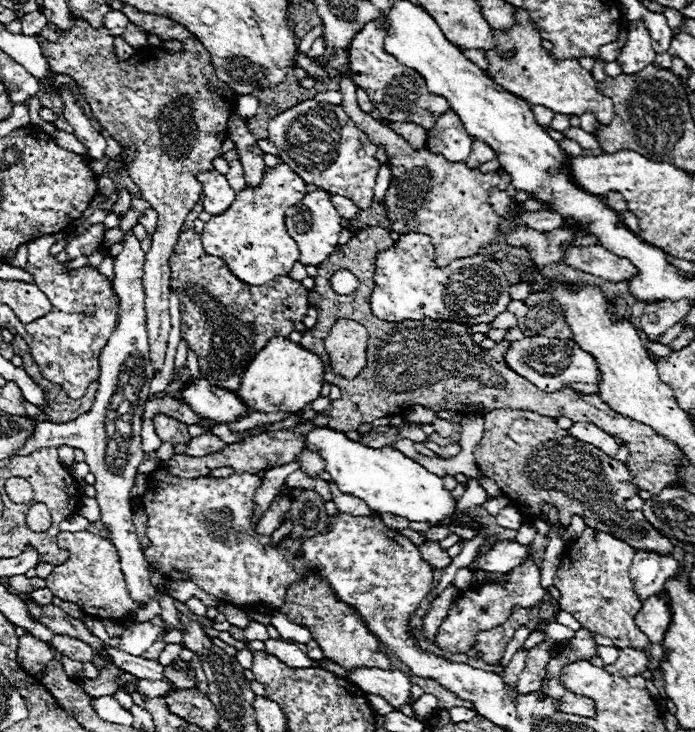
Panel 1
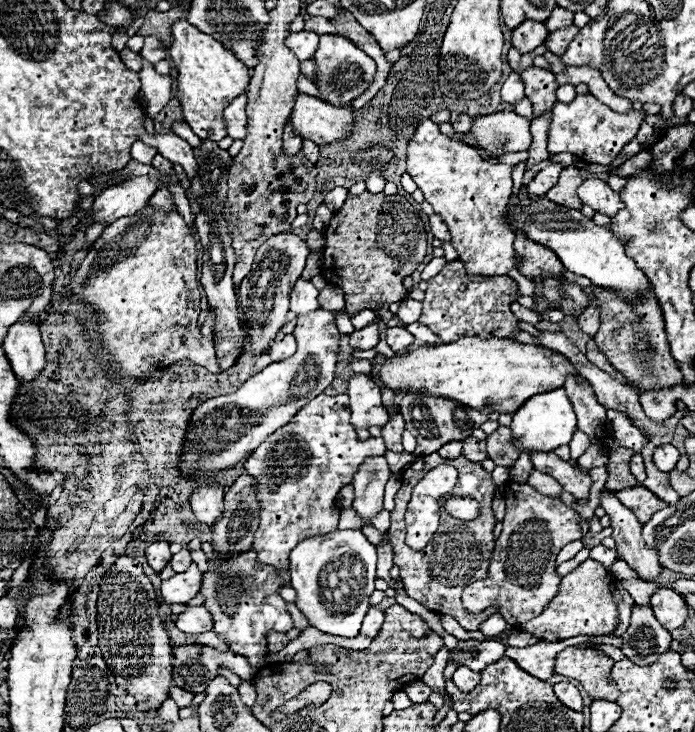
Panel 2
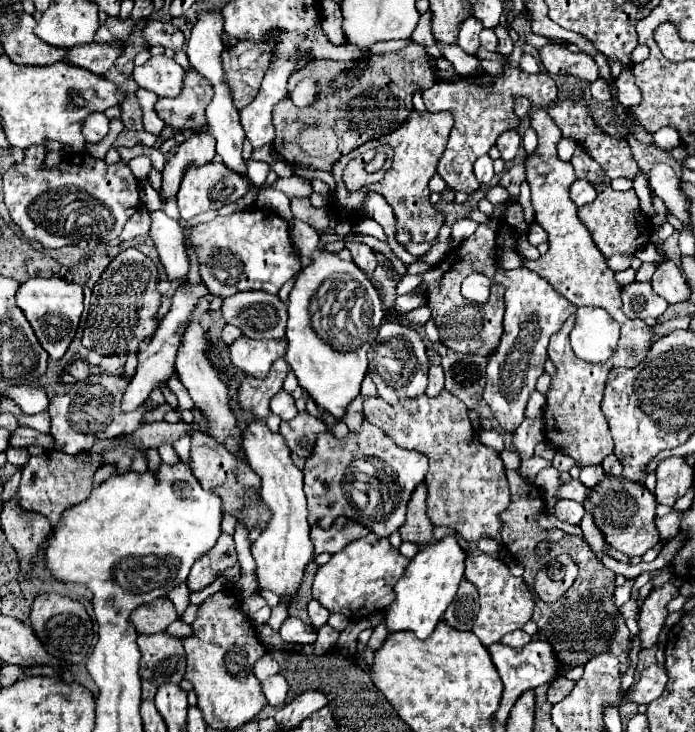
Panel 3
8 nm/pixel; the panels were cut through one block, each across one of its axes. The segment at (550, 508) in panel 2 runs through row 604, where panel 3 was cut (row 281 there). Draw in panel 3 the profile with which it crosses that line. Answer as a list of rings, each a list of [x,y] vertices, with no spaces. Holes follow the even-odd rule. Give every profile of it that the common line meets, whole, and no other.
[[[496,270],[494,280],[488,280],[484,274],[470,274],[462,282],[462,294],[476,304],[488,300],[488,290],[492,282],[500,282],[506,288],[506,314],[504,314],[504,334],[500,346],[494,354],[488,356],[486,368],[486,388],[484,400],[488,402],[494,418],[506,432],[514,432],[524,420],[524,410],[530,394],[536,390],[536,380],[544,370],[548,358],[546,346],[550,336],[566,322],[570,314],[576,312],[576,306],[566,302],[542,276],[532,270]]]

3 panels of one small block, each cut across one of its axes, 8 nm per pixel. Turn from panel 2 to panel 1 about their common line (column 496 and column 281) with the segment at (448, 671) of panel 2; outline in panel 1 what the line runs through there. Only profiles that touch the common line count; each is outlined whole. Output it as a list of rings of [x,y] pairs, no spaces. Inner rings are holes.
[[[266,640],[266,652],[278,656],[282,662],[286,662],[290,668],[310,668],[316,666],[314,660],[310,660],[296,644],[288,644],[284,640]]]

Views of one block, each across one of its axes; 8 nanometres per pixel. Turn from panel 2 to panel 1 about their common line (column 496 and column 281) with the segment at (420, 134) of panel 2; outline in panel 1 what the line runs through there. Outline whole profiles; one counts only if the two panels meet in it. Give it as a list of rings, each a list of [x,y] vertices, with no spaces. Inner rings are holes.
[[[286,164],[266,168],[260,188],[244,188],[236,194],[230,210],[210,218],[202,232],[202,244],[208,254],[220,256],[228,270],[250,286],[260,286],[276,276],[286,276],[294,262],[298,262],[298,246],[288,236],[284,226],[284,212],[288,206],[300,202],[306,194],[306,182]]]

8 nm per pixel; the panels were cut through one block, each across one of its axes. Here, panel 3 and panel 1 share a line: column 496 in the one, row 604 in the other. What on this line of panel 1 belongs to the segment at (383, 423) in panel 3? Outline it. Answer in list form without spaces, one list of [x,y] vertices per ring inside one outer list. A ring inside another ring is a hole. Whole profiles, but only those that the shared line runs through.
[[[530,556],[526,558],[526,562],[522,562],[522,566],[516,566],[510,572],[510,580],[506,584],[486,584],[482,588],[470,588],[458,600],[454,600],[448,616],[438,628],[436,642],[450,653],[467,654],[474,648],[476,634],[480,630],[490,630],[506,622],[514,606],[534,608],[540,600],[544,600],[544,596],[546,596],[546,590],[540,584],[540,568]]]

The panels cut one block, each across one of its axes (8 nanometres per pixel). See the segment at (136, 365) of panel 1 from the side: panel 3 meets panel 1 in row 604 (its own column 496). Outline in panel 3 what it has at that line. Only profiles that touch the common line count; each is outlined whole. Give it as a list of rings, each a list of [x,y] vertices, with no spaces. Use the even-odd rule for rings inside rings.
[[[516,130],[502,132],[496,146],[498,146],[504,160],[512,160],[518,154],[518,148],[520,148],[520,134]]]

